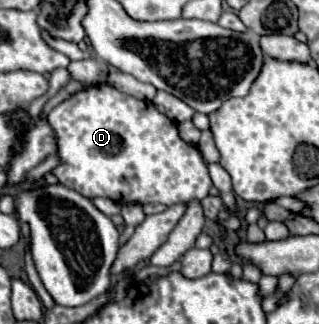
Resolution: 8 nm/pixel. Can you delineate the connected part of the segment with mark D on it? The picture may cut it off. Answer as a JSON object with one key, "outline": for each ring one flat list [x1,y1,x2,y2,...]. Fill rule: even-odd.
{"outline":[[110,84,88,86,60,102,48,114,48,124,56,132,60,164,52,174,64,186,86,198,110,198,118,204,186,204,190,198,208,196,212,180,196,146,178,136,170,122,154,104,118,92]]}

